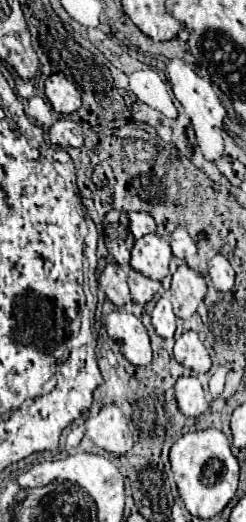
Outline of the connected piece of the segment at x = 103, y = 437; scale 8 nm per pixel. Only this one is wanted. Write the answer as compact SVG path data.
M104 405L96 417L86 419L86 435L104 451L124 455L132 447L132 435L122 411L116 405Z

